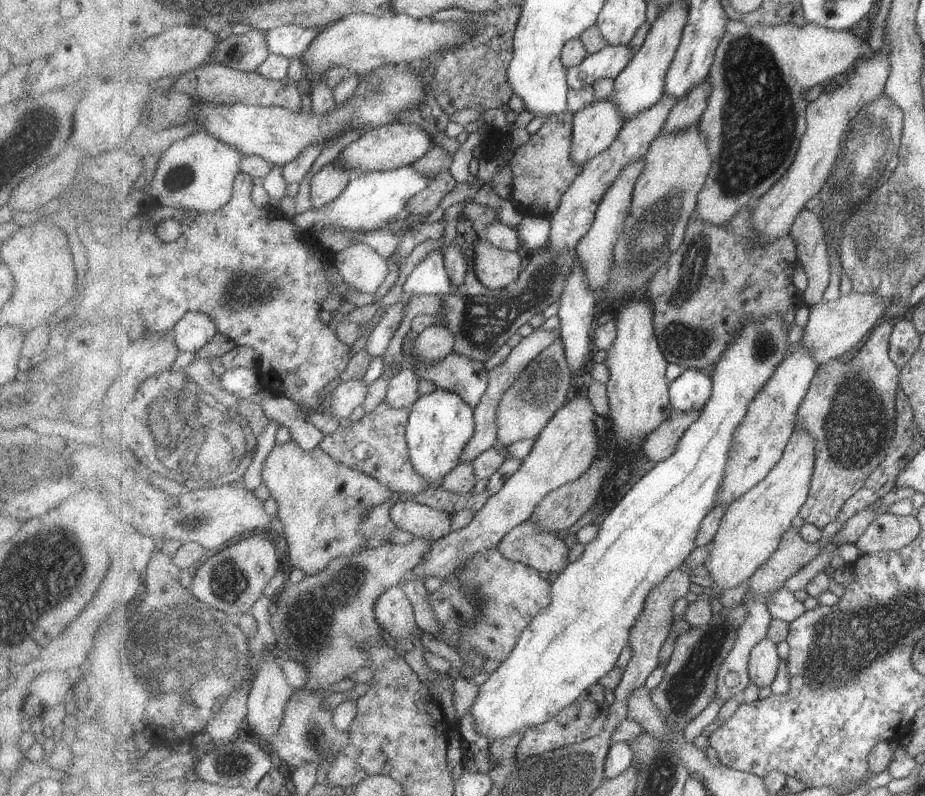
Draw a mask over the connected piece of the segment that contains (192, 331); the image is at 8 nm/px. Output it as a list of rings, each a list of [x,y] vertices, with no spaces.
[[[187,312],[183,320],[171,331],[181,351],[197,354],[207,342],[219,332],[215,321],[208,315],[198,312]]]

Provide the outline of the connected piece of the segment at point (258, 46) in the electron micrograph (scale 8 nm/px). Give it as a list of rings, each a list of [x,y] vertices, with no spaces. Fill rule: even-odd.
[[[251,29],[244,35],[230,35],[216,48],[212,61],[238,71],[257,73],[270,52],[266,32]]]

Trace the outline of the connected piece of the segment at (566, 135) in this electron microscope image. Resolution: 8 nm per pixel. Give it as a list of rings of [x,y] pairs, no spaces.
[[[566,112],[551,115],[548,121],[534,134],[529,142],[522,144],[511,159],[515,174],[513,200],[519,213],[551,218],[561,206],[563,194],[575,178],[583,172],[583,166],[573,162],[574,113]]]

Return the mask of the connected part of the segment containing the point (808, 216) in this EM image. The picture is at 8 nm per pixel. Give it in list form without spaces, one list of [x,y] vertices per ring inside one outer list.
[[[803,209],[791,228],[790,235],[798,245],[800,266],[806,273],[808,285],[803,292],[807,307],[823,302],[823,292],[829,286],[831,264],[822,217],[815,210]]]

